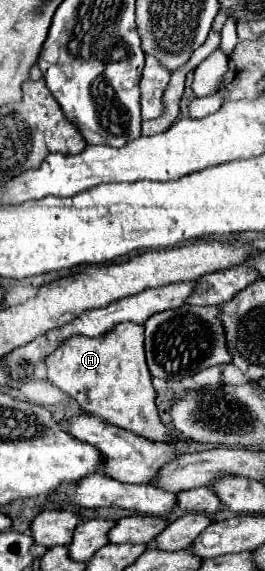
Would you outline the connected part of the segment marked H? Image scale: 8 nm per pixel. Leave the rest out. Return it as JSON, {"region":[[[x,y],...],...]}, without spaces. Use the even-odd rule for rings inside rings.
{"region":[[[123,323],[103,337],[71,337],[47,357],[47,379],[73,397],[89,415],[97,415],[115,427],[147,437],[149,441],[179,441],[159,417],[155,389],[145,363],[143,325]]]}

